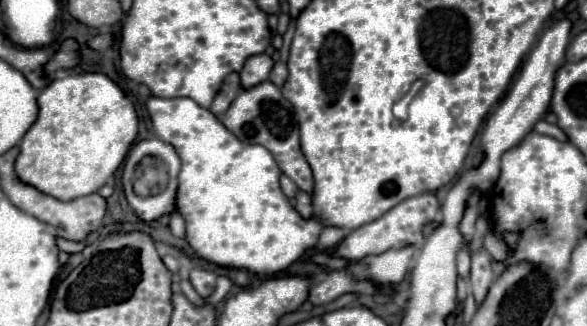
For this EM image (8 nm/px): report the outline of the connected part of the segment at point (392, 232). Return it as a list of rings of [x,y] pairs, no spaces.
[[[423,193],[417,197],[409,197],[403,203],[399,203],[397,207],[393,207],[391,211],[387,211],[381,219],[367,223],[351,233],[345,235],[345,239],[337,245],[337,249],[331,253],[333,257],[343,257],[349,261],[359,261],[365,259],[369,255],[381,255],[387,249],[403,249],[403,247],[415,247],[421,249],[423,247],[423,227],[427,223],[431,223],[437,217],[439,211],[439,201],[433,193]]]

